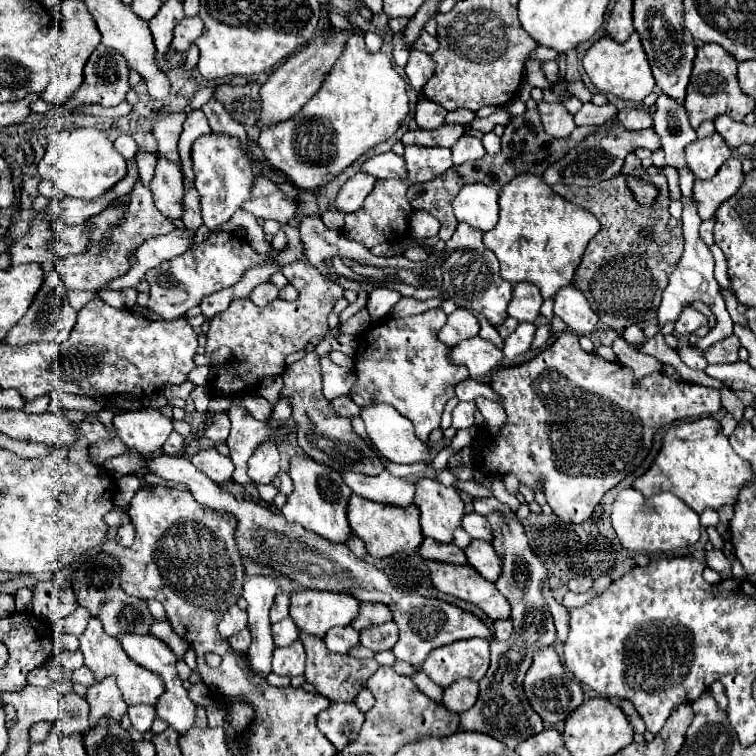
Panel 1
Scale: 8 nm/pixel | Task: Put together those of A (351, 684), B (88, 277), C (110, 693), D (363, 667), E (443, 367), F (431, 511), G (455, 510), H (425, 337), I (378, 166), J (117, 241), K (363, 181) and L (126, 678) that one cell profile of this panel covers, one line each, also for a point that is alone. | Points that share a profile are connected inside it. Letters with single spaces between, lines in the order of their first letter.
A D
B J
C
E H
F G
I
K
L

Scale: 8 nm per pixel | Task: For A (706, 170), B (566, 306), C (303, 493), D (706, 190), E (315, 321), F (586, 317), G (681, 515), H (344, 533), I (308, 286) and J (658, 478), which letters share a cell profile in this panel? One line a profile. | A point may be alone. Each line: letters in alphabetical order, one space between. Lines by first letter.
A
B F
C H
D
E I
G
J

